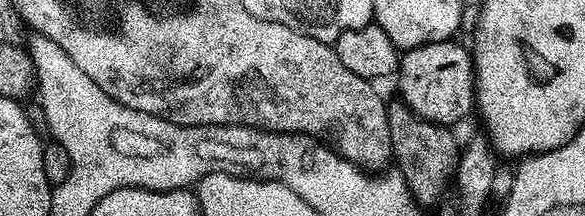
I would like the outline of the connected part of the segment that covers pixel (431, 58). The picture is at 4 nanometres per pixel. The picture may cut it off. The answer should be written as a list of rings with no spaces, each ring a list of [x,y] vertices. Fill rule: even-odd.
[[[457,41],[427,43],[405,50],[398,59],[400,91],[408,107],[431,123],[453,125],[464,119],[477,106],[476,64],[471,50]]]

